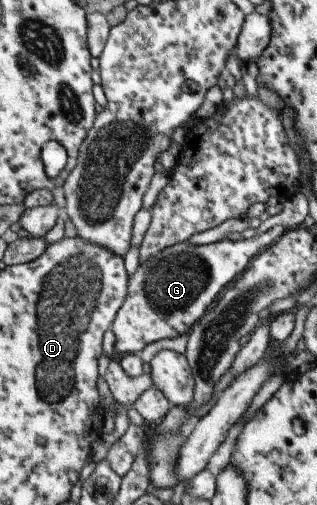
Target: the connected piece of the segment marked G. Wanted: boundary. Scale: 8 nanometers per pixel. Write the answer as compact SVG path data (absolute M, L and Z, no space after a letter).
M274 225L257 238L237 242L223 239L204 246L191 246L184 241L164 247L152 258L139 262L135 272L128 277L125 299L109 326L114 337L115 358L138 354L144 346L160 338L187 334L223 288L284 231L282 226Z

